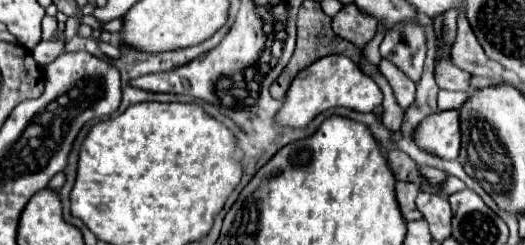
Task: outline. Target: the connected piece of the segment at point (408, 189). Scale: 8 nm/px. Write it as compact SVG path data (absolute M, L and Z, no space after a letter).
M396 182L396 198L400 204L400 210L406 220L422 220L420 210L416 208L416 196L420 194L420 184L412 182Z

